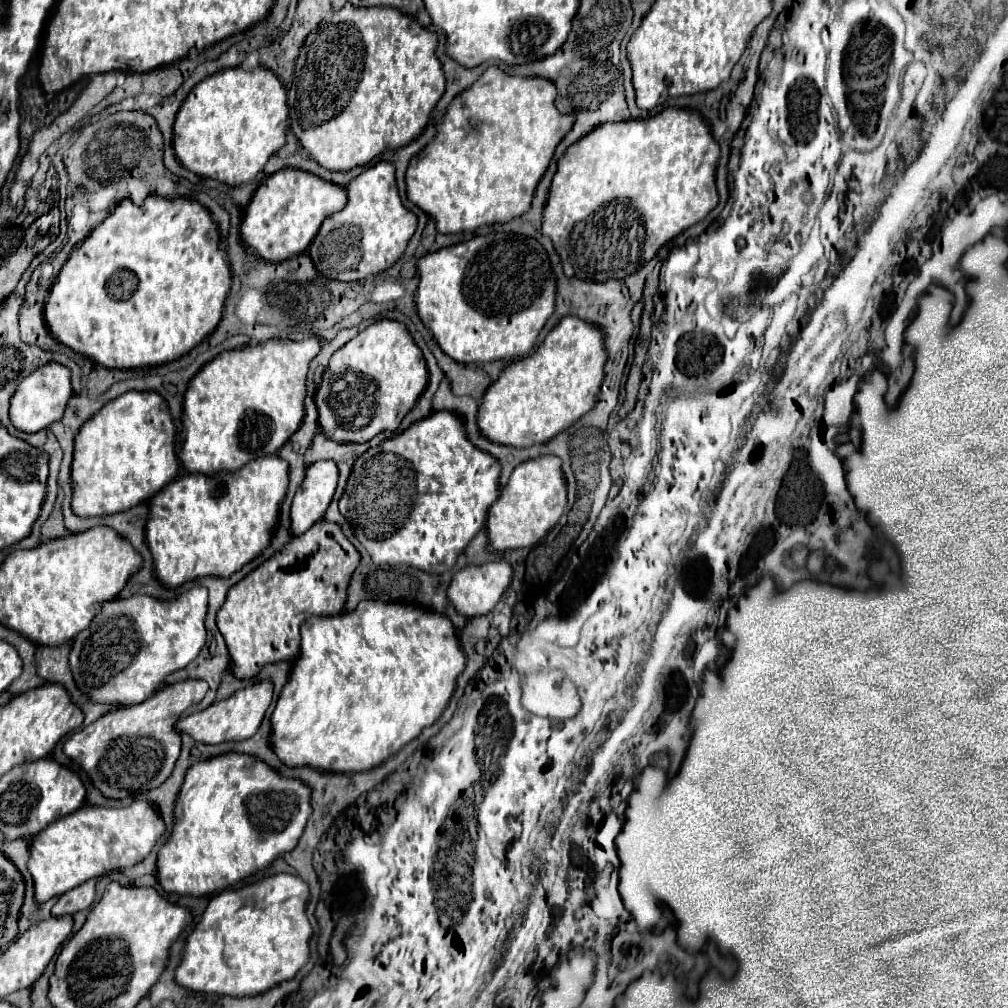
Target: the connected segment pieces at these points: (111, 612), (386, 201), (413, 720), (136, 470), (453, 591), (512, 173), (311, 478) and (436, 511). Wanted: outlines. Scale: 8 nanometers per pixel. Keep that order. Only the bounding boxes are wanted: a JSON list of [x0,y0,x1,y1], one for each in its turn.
[[68,586,208,706],[310,162,416,280],[270,600,464,774],[72,390,178,518],[446,558,512,618],[406,66,572,234],[290,460,338,536],[340,410,500,574]]

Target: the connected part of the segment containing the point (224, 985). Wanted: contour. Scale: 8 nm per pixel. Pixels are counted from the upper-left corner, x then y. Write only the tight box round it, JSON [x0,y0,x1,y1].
[174,874,312,996]

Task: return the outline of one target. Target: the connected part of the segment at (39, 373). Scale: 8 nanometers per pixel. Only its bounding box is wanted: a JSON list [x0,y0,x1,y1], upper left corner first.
[10,364,72,432]

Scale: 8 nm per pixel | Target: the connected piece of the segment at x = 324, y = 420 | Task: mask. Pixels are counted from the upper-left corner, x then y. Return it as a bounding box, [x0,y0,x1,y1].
[314,320,426,442]

